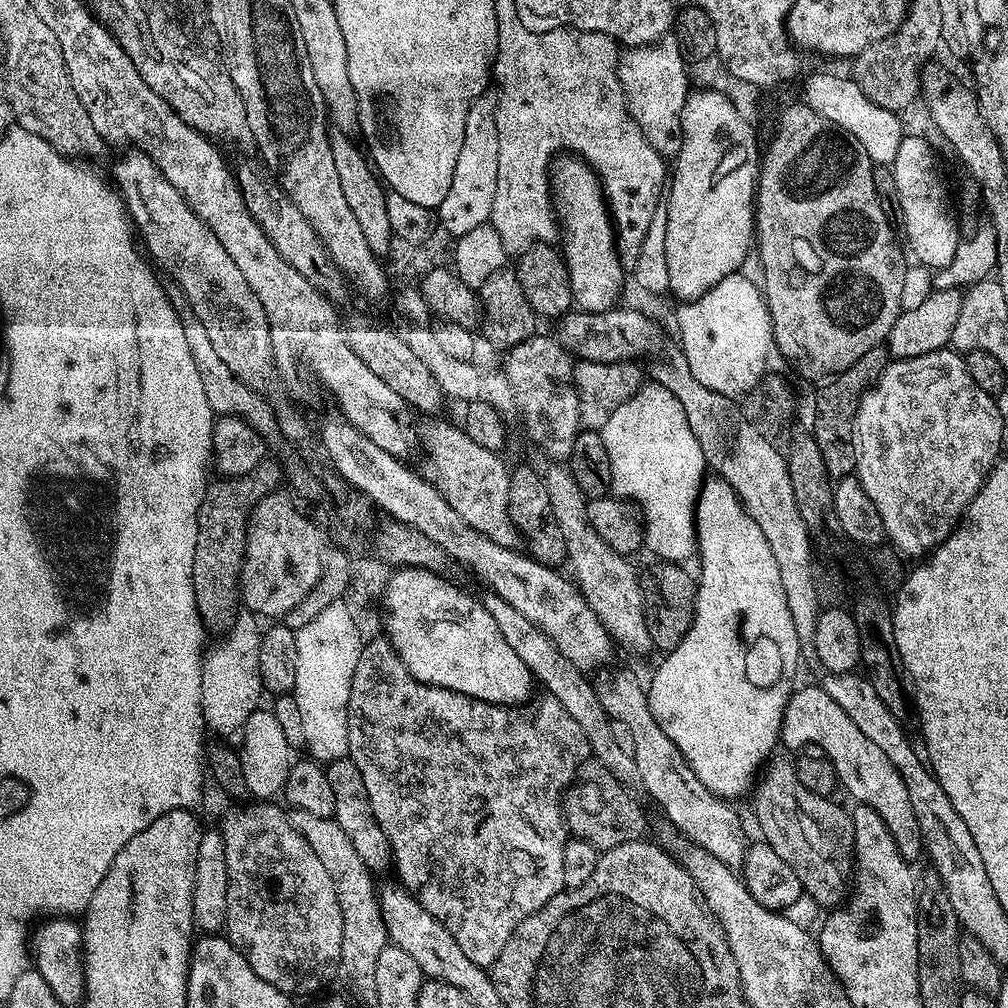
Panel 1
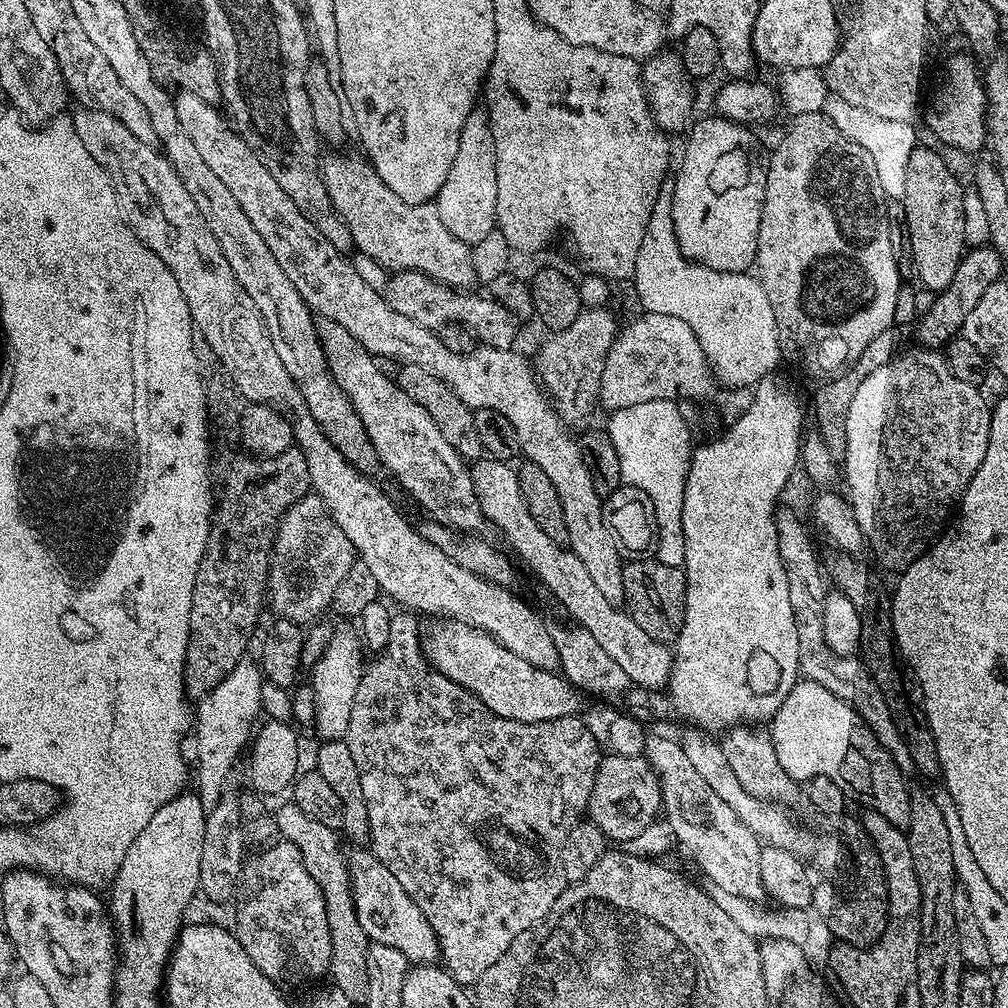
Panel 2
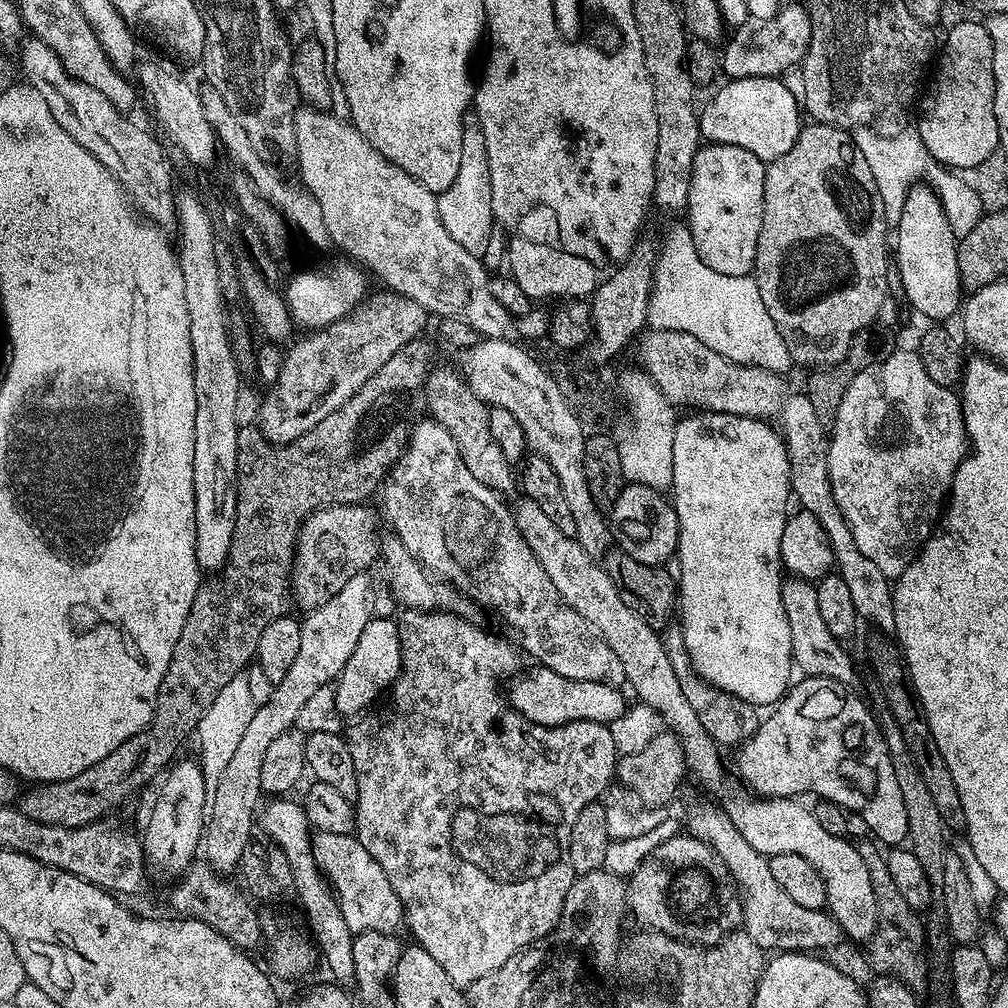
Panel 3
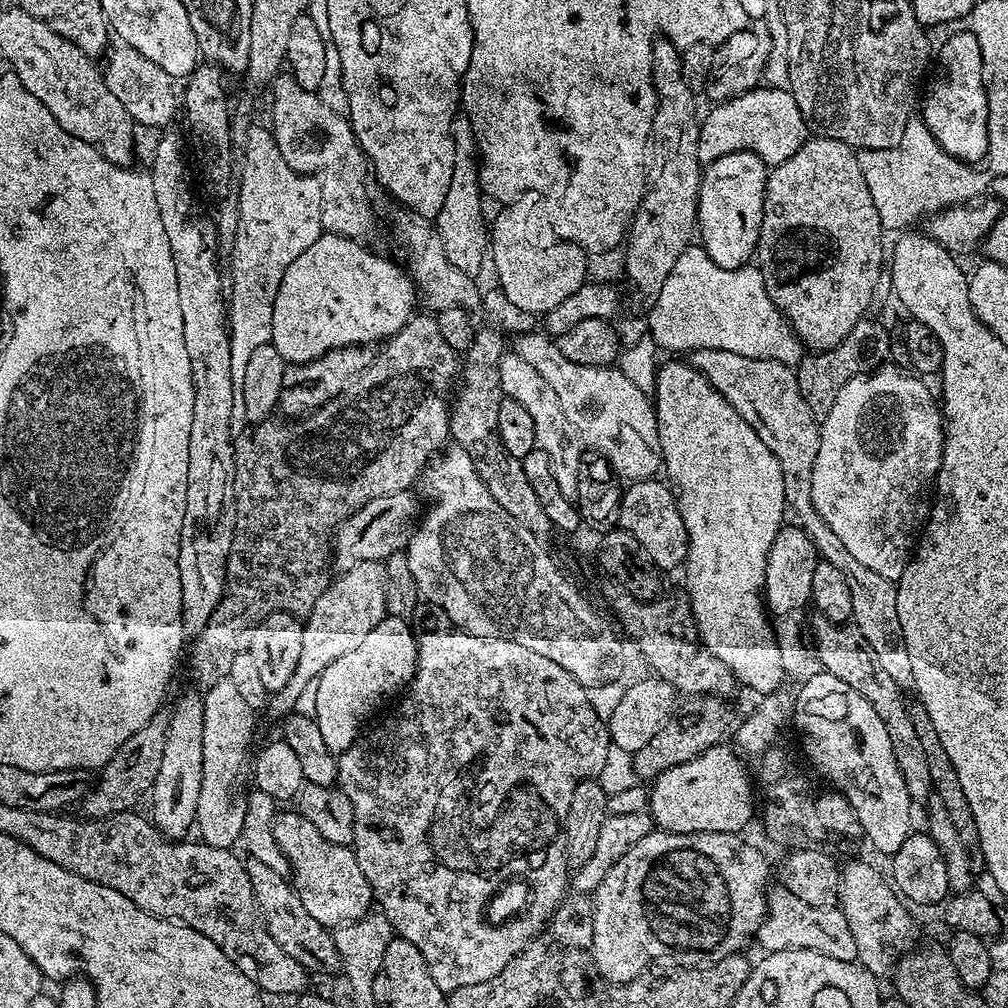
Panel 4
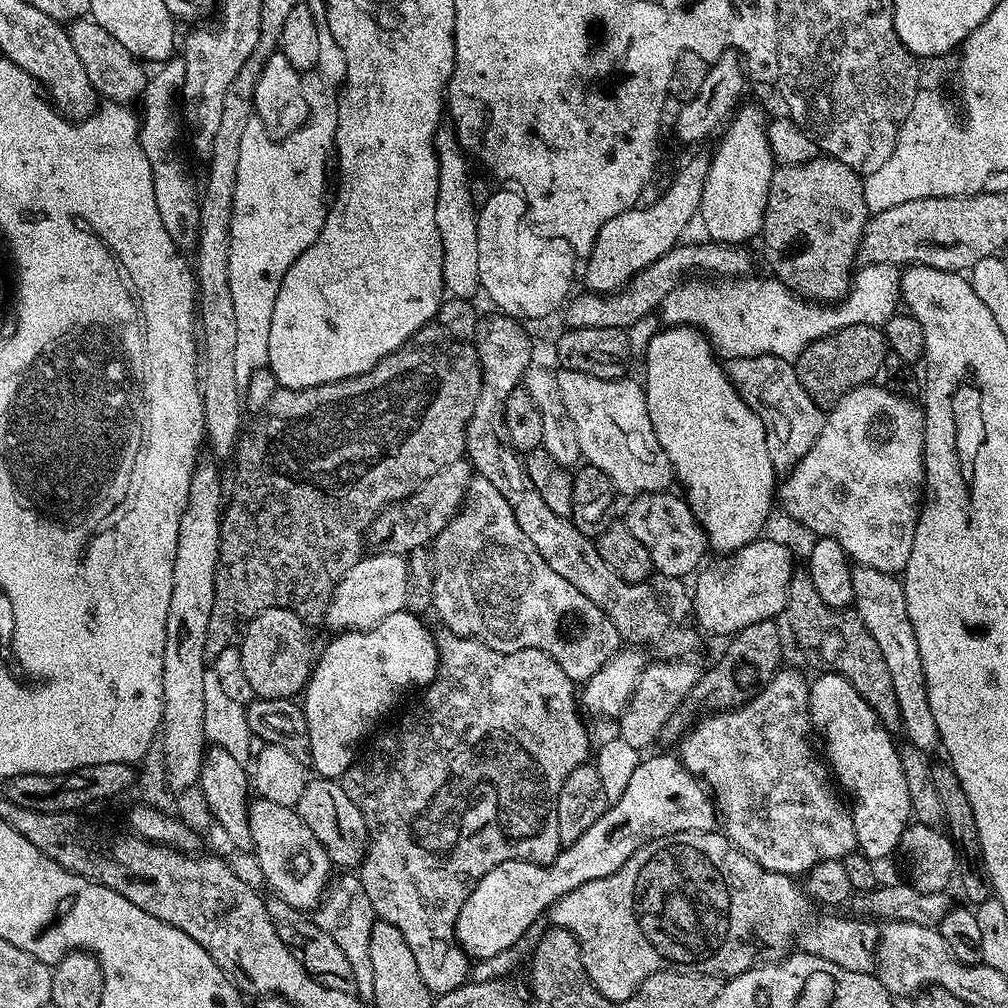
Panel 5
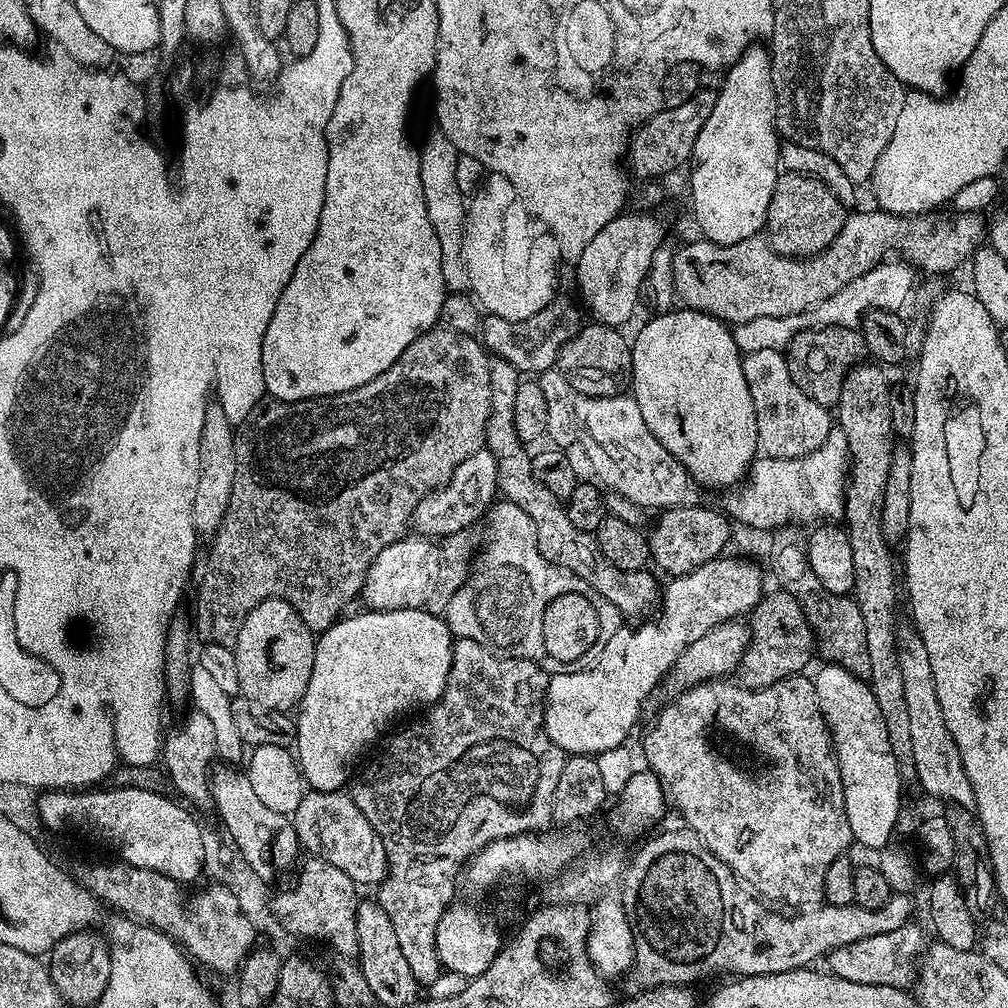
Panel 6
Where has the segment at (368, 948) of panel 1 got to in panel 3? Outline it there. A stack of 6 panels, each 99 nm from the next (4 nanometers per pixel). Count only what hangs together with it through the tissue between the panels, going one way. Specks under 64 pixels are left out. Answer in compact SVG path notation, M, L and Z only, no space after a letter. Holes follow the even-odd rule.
M272 798L264 808L264 832L271 843L279 846L286 856L288 863L288 875L290 888L296 891L304 912L308 915L308 924L312 927L311 935L318 949L319 955L328 963L332 971L331 979L341 985L348 986L356 979L354 974L354 946L352 937L354 933L346 926L346 920L342 918L342 912L338 906L335 895L326 887L320 874L320 867L312 853L312 832L303 807L296 804L292 798Z

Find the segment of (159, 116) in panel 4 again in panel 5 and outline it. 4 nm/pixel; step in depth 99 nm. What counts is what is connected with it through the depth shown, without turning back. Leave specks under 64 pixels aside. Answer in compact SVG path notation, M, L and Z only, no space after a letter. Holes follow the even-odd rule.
M90 18L73 20L67 25L70 46L74 46L74 54L78 54L82 67L86 70L86 78L90 78L93 88L105 101L113 104L131 105L132 100L139 101L144 94L144 87L148 81L145 65L118 42L111 34L106 34L98 22Z

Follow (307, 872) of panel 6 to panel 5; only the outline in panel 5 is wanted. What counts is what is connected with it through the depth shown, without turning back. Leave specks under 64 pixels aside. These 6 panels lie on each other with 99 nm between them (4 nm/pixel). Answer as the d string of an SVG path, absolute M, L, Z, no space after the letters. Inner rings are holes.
M337 875L317 903L314 919L319 928L326 930L326 934L338 942L342 954L346 954L350 970L354 970L355 995L365 1002L371 1002L374 998L374 962L370 962L370 930L374 930L378 917L374 906L370 906L366 886L362 886L359 875Z

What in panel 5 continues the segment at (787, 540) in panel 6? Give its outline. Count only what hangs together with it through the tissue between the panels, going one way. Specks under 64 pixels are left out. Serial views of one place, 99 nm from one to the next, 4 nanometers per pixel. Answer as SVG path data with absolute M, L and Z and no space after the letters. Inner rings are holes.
M793 571L790 590L786 598L786 606L782 613L788 619L788 628L804 655L804 660L817 673L832 672L836 676L846 678L858 694L874 710L874 714L889 732L901 731L898 698L894 698L894 682L890 682L890 670L886 670L886 662L882 658L882 650L878 650L878 642L870 638L870 630L862 622L855 611L843 608L831 608L822 602L818 590L814 590L814 582L807 571Z

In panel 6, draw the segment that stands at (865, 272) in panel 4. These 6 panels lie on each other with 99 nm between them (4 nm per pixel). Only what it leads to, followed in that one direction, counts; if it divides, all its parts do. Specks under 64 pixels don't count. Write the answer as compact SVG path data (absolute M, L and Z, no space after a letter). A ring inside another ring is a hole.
M784 172L776 180L774 194L770 198L770 210L768 211L768 222L766 225L766 239L768 245L775 252L783 256L794 256L803 258L805 256L816 256L838 238L846 219L846 205L832 193L820 180L809 176L800 176L797 172Z

